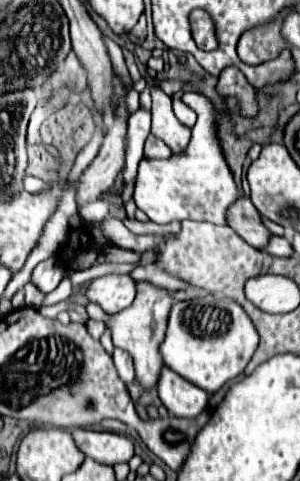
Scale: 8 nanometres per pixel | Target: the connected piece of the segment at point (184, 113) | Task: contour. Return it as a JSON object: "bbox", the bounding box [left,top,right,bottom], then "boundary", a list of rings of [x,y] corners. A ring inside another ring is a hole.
{"bbox":[174,99,196,127],"boundary":[[[176,99],[174,101],[174,113],[176,113],[176,117],[178,117],[178,121],[182,123],[182,125],[186,125],[186,127],[194,127],[194,123],[196,123],[196,113],[186,105],[186,103],[182,103],[180,99]]]}

